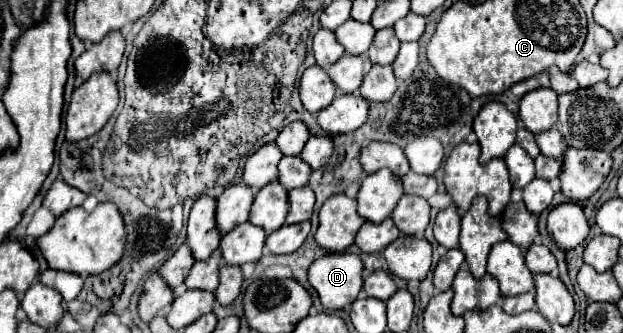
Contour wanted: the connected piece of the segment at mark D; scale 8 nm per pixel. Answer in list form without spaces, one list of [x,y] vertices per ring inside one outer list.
[[[328,253],[324,257],[318,257],[310,269],[308,269],[308,283],[316,289],[322,307],[328,311],[336,309],[348,309],[360,295],[362,289],[362,261],[358,255],[352,253]]]

